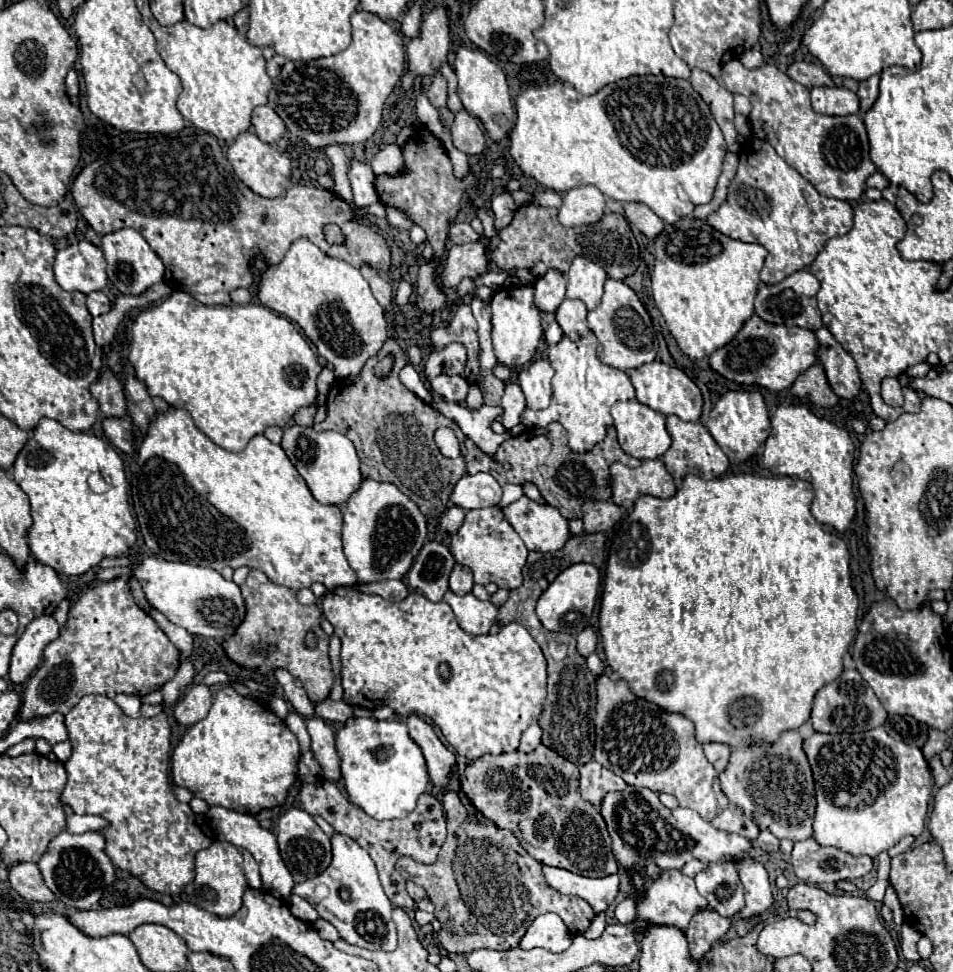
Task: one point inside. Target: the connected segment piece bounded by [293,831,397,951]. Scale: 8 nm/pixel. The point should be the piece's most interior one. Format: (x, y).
(361, 911)

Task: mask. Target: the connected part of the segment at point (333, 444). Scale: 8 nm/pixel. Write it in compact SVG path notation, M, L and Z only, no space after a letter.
M293 425L285 429L281 447L305 479L311 495L323 505L343 505L361 487L363 475L359 471L359 457L353 443L345 435L337 431L317 433L311 427Z

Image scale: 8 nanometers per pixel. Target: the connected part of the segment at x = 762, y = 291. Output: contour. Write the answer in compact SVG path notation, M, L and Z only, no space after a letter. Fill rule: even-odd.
M809 269L795 271L789 277L785 277L781 283L759 287L759 293L755 297L755 313L771 323L789 323L817 331L817 327L821 327L821 313L817 309L817 297L815 297L819 287L821 281Z

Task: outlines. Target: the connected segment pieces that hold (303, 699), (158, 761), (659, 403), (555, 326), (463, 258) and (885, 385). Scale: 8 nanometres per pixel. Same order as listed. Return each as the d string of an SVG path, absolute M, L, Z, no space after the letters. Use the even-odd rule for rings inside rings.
M275 669L273 675L275 675L277 683L283 687L285 697L287 697L287 701L291 701L295 711L301 713L303 717L313 717L313 705L307 699L307 695L303 691L303 685L287 669Z
M87 695L77 703L77 707L73 707L73 711L65 715L65 727L69 731L73 753L65 763L67 785L61 793L61 803L69 805L75 813L99 815L107 819L109 827L99 829L99 833L105 837L105 853L117 869L129 871L153 891L179 895L185 885L195 879L195 853L209 847L215 837L213 831L207 835L205 829L197 825L197 815L187 803L181 803L175 797L169 783L171 727L167 715L161 713L151 719L133 719L127 717L113 699L103 695Z
M655 359L649 365L641 365L637 369L627 371L631 377L631 383L637 391L637 401L643 405L649 405L651 409L663 413L663 415L677 415L683 421L699 421L701 409L703 409L703 395L695 381L679 367L671 367L663 363L661 359Z
M549 321L549 331L545 333L545 341L547 341L549 345L553 345L553 343L559 343L561 337L563 337L563 331L561 331L559 323L557 323L557 321Z
M473 241L473 243L463 243L455 245L449 249L447 259L443 263L443 285L445 287L457 287L461 279L473 277L477 279L487 271L487 245L485 241Z
M883 379L881 383L881 397L887 405L891 407L899 407L903 405L903 389L901 389L901 384L897 379Z

